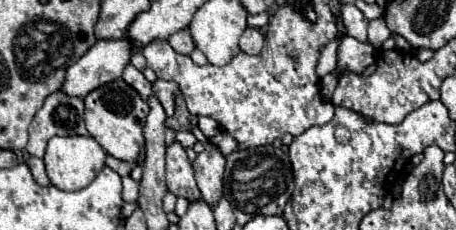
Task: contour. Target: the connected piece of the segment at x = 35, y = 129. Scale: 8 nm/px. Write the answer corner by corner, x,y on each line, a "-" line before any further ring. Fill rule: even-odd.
64,91
52,93
30,123
30,141
26,151
44,157
46,143
54,135
88,135
84,127
84,101

